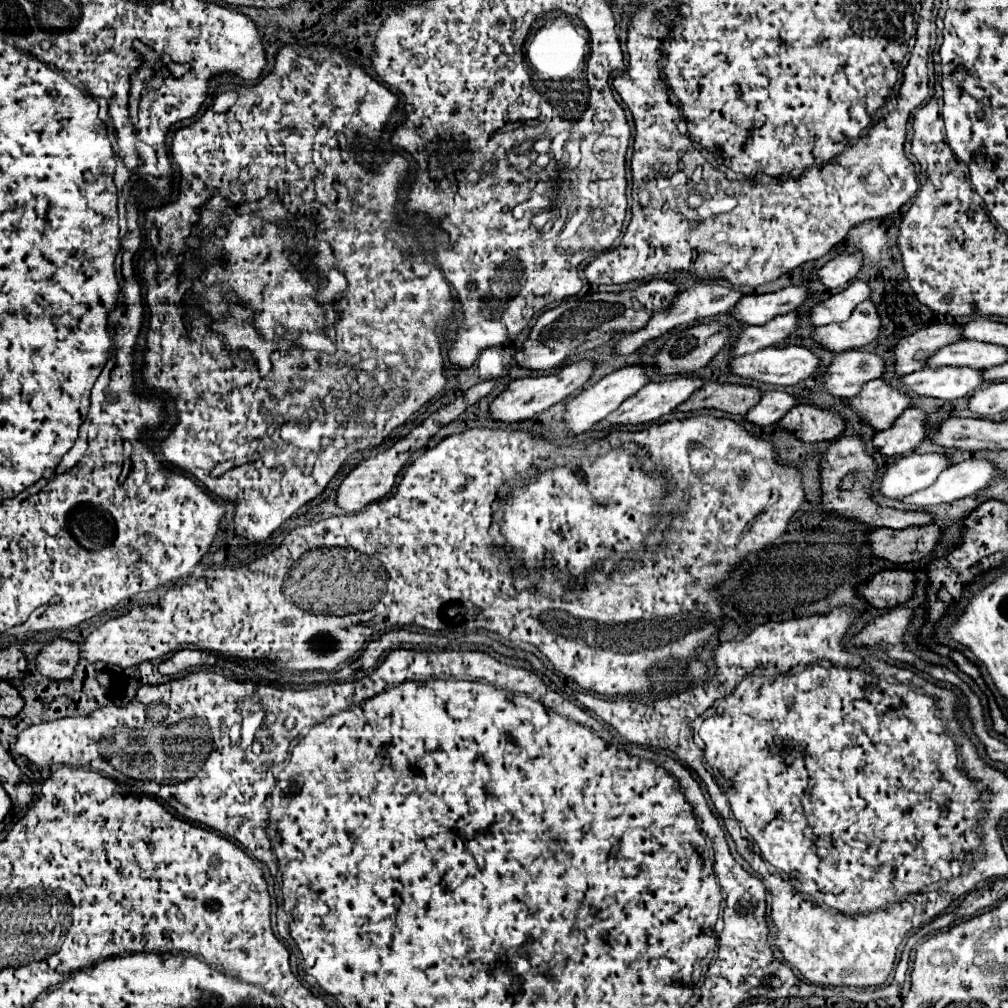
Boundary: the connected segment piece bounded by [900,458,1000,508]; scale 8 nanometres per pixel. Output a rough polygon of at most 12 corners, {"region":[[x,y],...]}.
{"region":[[970,458],[948,466],[932,486],[900,498],[916,508],[976,494],[998,468]]}

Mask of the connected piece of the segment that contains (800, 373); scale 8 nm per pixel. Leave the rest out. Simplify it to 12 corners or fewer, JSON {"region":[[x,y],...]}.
{"region":[[804,346],[736,356],[728,374],[792,386],[812,376],[818,358]]}

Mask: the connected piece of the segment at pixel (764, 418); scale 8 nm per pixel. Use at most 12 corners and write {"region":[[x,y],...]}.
{"region":[[762,392],[744,420],[776,424],[796,400],[786,392]]}

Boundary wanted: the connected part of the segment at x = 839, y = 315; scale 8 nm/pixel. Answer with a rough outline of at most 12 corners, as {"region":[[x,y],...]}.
{"region":[[862,280],[810,308],[812,326],[848,320],[870,296]]}

